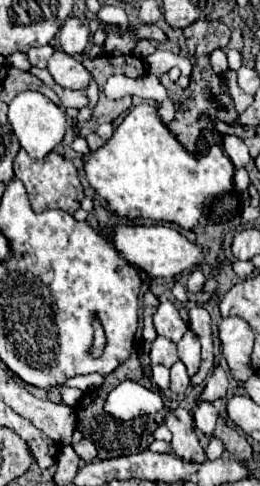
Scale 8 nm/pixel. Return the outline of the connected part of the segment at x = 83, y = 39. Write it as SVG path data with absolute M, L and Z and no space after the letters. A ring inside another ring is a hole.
M69 17L59 31L61 49L67 55L83 55L89 47L89 37L91 37L89 27L85 27L77 17Z

